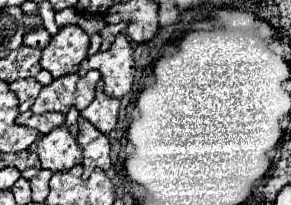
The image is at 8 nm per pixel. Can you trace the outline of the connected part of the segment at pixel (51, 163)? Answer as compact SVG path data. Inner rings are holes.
M65 126L51 130L37 140L37 154L41 166L51 172L67 172L75 164L81 164L83 152L71 132Z

